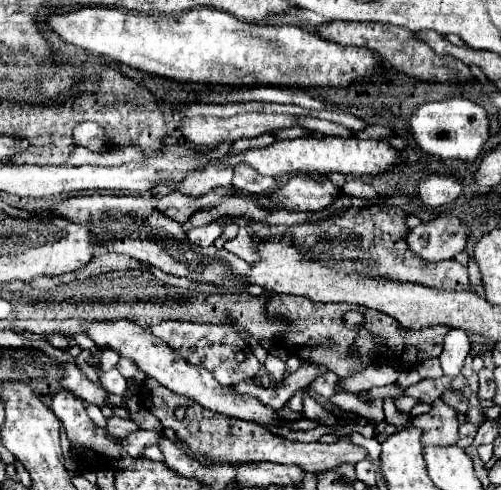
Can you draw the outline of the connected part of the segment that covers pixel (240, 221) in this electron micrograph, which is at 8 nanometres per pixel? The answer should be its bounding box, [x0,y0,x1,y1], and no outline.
[226,217,260,265]

